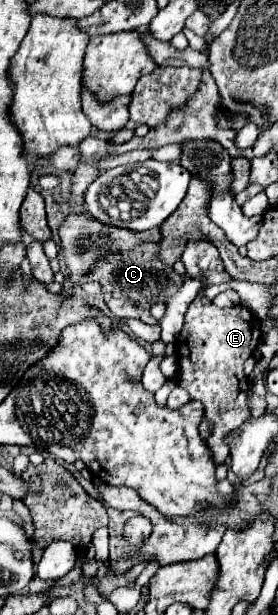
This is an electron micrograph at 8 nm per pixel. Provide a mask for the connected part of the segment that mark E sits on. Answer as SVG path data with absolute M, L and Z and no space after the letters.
M196 297L186 313L184 327L178 335L178 385L184 387L192 399L204 405L206 417L212 423L212 434L208 447L214 453L216 463L224 463L230 447L226 435L236 431L248 417L248 379L244 375L244 361L256 351L262 337L260 319L250 315L244 307L218 309L208 305L208 299Z

